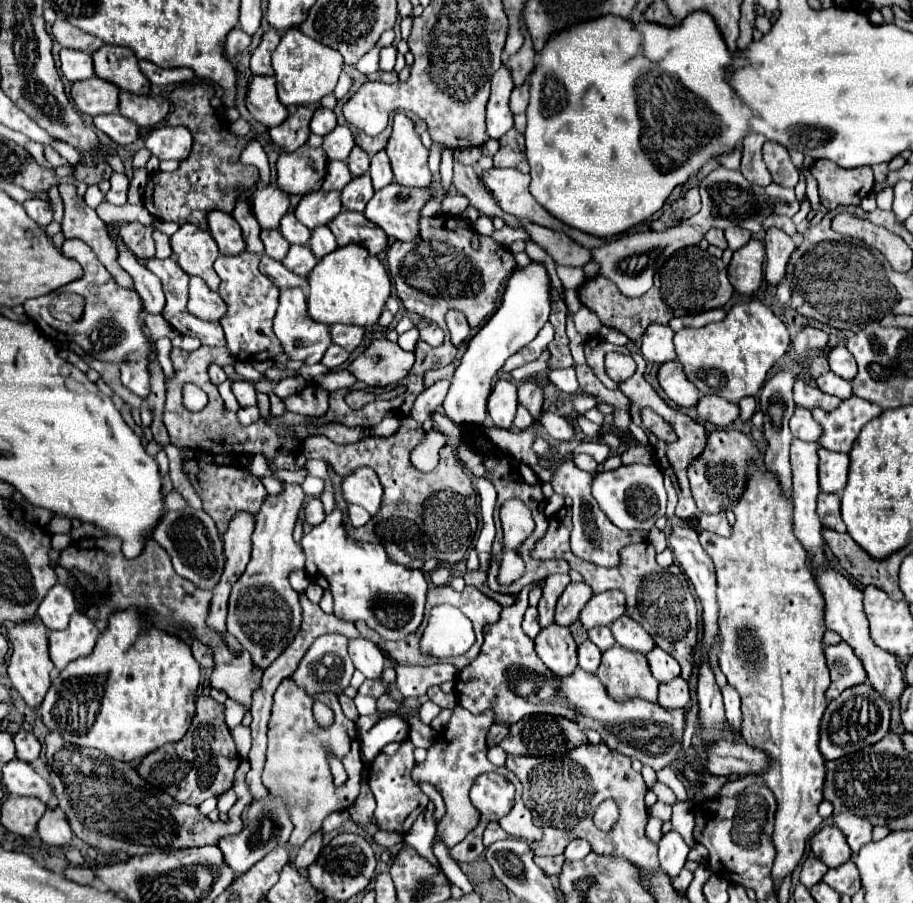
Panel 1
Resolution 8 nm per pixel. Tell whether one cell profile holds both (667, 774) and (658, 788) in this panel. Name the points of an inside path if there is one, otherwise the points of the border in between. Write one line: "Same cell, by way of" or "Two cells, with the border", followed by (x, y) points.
Two cells, with the border (658, 780), (663, 781), (664, 784), (667, 784), (674, 791), (674, 794), (676, 794), (677, 801)

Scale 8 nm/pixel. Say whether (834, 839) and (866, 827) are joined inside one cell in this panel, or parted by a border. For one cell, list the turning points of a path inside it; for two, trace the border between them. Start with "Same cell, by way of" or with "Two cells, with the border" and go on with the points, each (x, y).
Two cells, with the border (831, 823), (840, 828), (844, 836), (846, 836), (852, 851), (852, 858)

